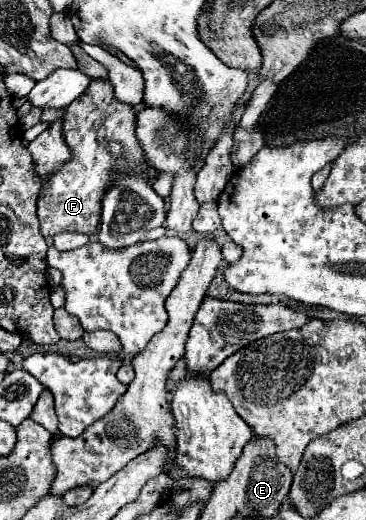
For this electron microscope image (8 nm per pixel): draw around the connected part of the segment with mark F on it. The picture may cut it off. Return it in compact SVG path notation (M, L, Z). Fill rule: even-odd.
M90 79L86 93L78 97L78 101L72 101L72 105L68 105L62 125L64 125L64 139L72 149L74 157L50 179L48 187L38 197L40 231L46 239L62 231L76 231L76 233L88 233L88 235L96 231L96 225L100 221L104 191L108 189L110 181L116 177L114 167L140 169L144 177L150 181L158 177L158 173L154 173L146 165L144 151L136 141L134 115L136 115L136 109L132 105L116 101L108 79ZM110 139L124 145L126 149L124 159L116 159L106 151L104 141L110 141Z

